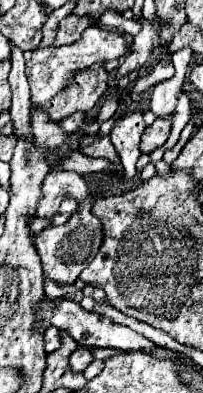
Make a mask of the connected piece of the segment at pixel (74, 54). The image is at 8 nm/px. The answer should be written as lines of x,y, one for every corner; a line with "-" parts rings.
91,26
83,32
83,38
75,44
69,46
47,46
47,48
37,48
33,50
33,58
27,62
27,78
31,84
31,102
43,106
43,102
49,102
63,86
71,82
75,72
95,64
95,62
107,62
113,58
123,58
127,54
125,48
125,38
119,32
107,32
99,26

